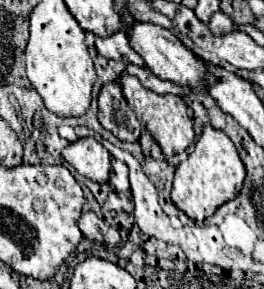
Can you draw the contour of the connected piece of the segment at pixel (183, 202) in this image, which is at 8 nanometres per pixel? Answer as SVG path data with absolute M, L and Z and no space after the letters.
M204 125L202 135L196 141L194 151L188 155L186 163L180 163L176 167L174 187L172 187L172 201L190 219L204 221L222 203L234 199L240 193L244 177L246 177L244 163L238 157L238 151L234 149L234 143L230 141L230 137L224 131L214 129L212 125Z

